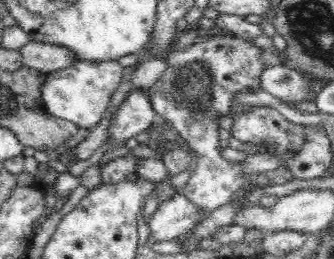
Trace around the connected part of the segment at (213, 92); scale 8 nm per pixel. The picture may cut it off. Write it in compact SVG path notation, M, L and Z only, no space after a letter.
M223 35L222 37L213 36L212 39L204 43L195 43L187 47L184 51L168 53L169 49L162 55L167 61L167 70L165 74L157 80L153 86L149 87L149 99L151 99L154 111L157 115L171 122L175 131L186 141L188 146L197 152L195 162L196 170L190 175L185 184L185 190L182 193L189 198L192 204L195 204L202 212L213 212L220 206L231 203L234 197L248 187L250 190L257 188L253 184L253 176L277 170L283 167L283 161L279 155L273 153L255 153L247 155L247 163L244 167L236 167L233 161L226 160L220 153L218 117L221 115L230 115L233 98L240 92L247 92L258 89L260 86L261 73L267 68L262 57L263 48L256 47L249 40L240 36Z

